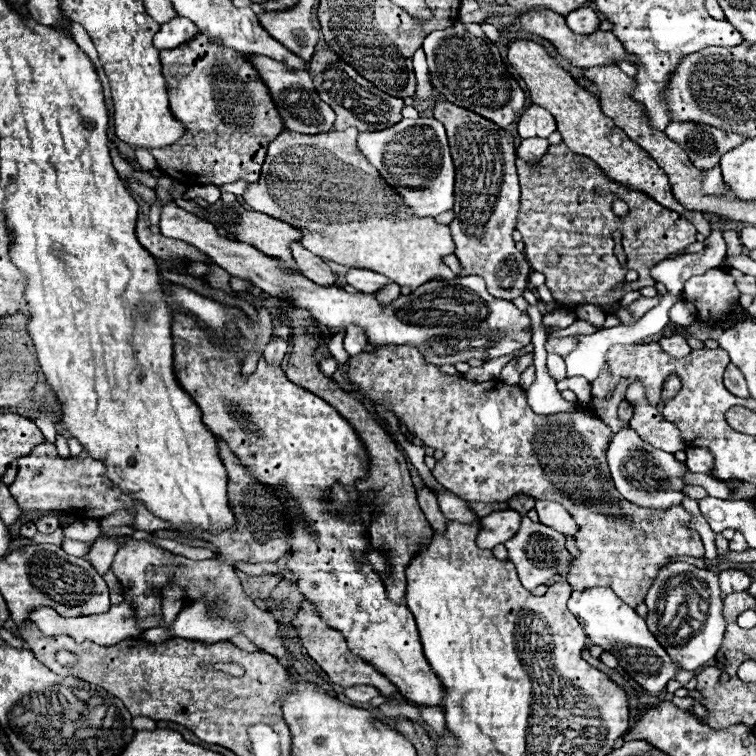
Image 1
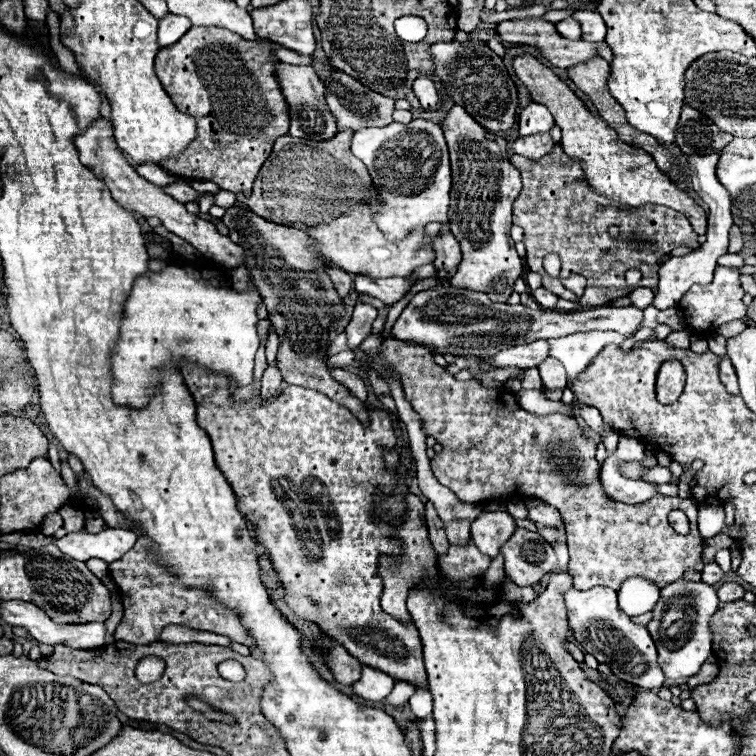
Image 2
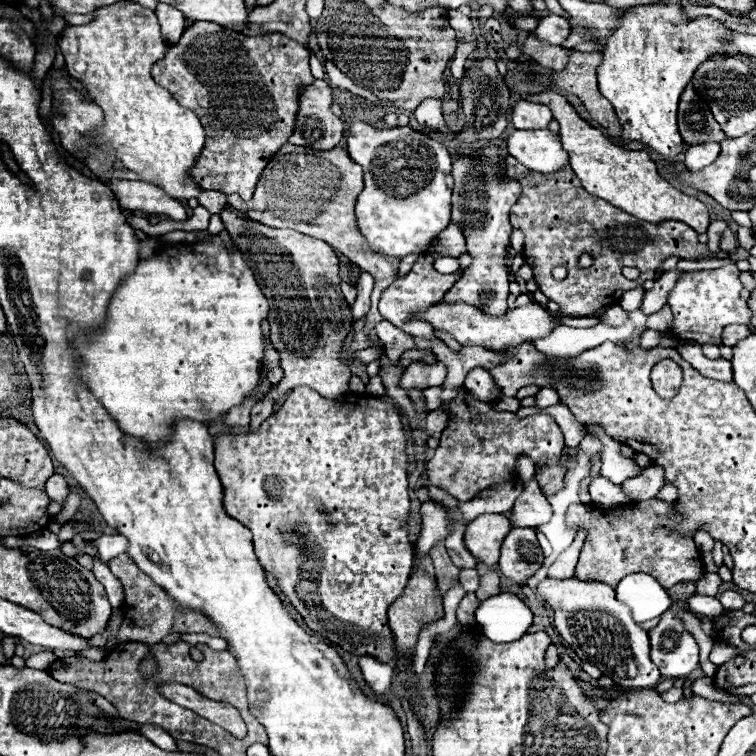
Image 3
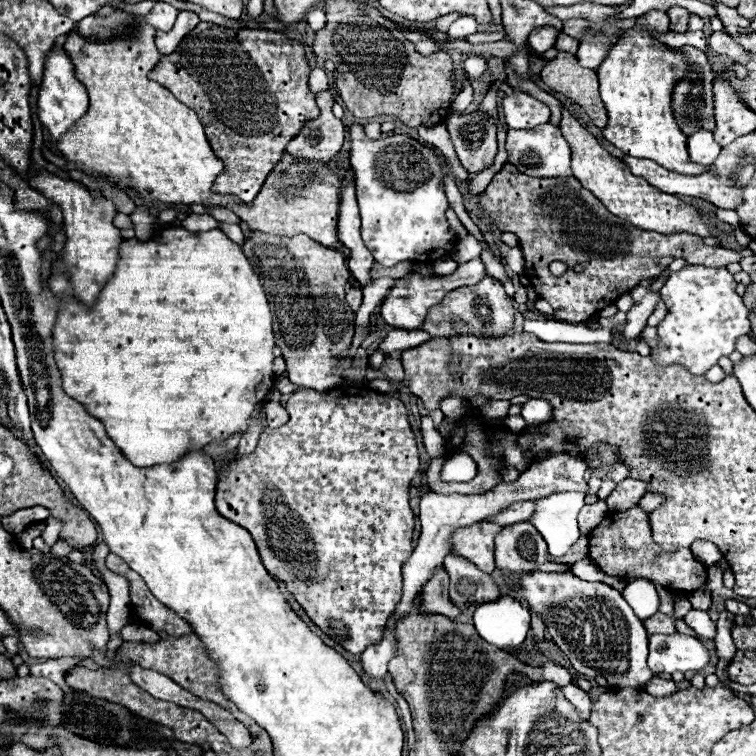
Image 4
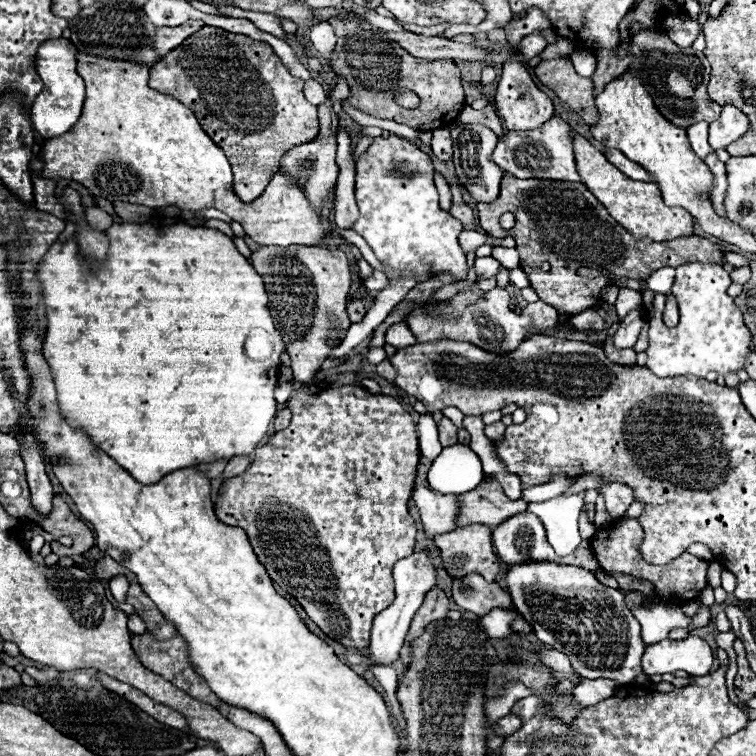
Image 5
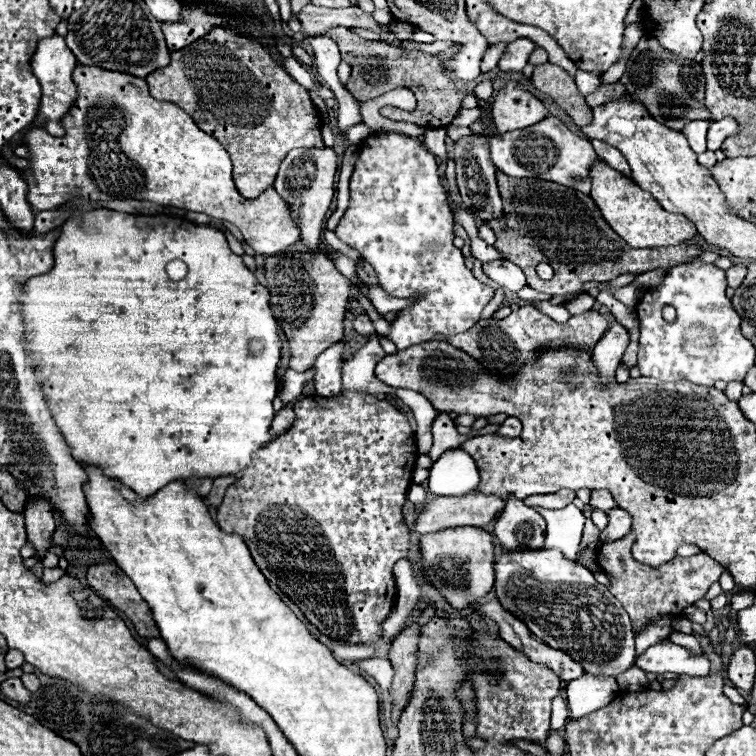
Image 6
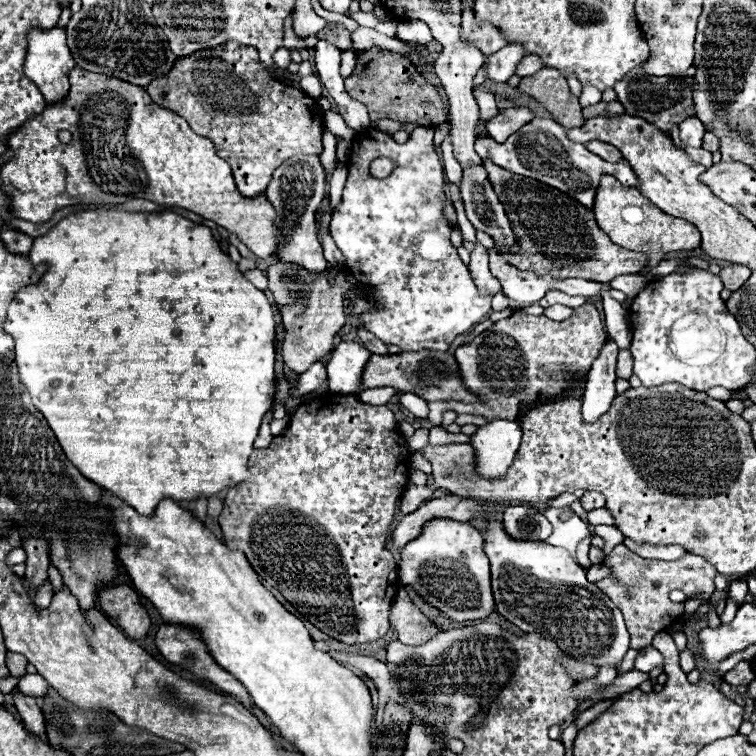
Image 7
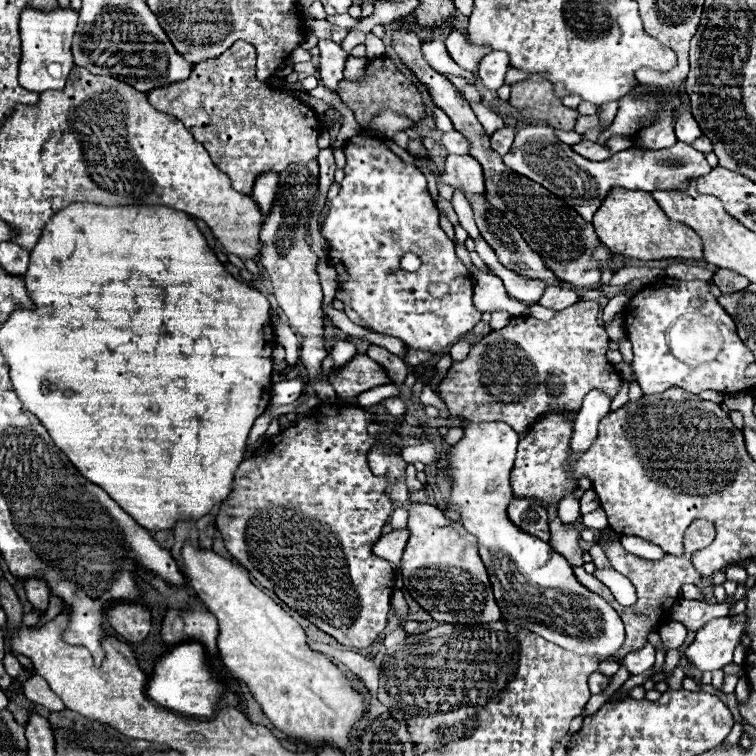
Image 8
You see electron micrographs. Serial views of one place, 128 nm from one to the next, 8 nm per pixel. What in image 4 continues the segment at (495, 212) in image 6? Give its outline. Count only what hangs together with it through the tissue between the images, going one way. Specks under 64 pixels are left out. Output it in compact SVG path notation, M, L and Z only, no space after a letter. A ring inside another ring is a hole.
M472 112L466 116L452 114L446 120L456 154L462 166L470 172L482 172L496 156L496 120L486 112Z

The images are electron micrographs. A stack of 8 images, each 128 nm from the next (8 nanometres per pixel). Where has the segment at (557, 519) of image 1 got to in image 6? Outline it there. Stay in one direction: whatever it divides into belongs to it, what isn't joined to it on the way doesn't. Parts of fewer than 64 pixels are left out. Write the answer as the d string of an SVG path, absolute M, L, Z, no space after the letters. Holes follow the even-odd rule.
M558 490L554 494L534 495L523 500L527 506L540 506L547 509L564 508L566 504L570 504L576 498L576 494L572 490ZM470 492L466 496L438 496L426 504L414 524L420 534L456 526L486 526L504 510L504 500L496 494Z

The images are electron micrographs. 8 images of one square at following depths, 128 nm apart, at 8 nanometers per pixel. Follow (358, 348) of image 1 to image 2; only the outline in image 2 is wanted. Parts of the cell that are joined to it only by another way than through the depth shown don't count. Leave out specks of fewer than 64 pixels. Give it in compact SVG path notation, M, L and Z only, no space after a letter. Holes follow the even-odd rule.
M356 302L354 306L354 314L346 326L346 336L348 336L348 348L350 350L356 350L362 340L366 336L370 336L372 332L372 322L374 318L378 316L378 310L372 308L370 304L364 304L364 302Z

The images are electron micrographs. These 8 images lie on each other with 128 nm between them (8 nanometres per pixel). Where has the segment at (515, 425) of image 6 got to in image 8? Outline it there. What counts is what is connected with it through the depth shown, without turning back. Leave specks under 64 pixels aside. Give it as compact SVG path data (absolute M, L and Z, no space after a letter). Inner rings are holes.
M472 422L464 430L464 438L446 454L446 470L452 478L450 502L460 508L464 528L478 538L478 550L494 586L502 618L580 656L596 656L600 660L612 658L624 642L624 624L616 610L598 594L584 588L576 580L568 560L552 550L548 542L518 532L506 516L506 508L512 500L508 478L520 434L504 422ZM550 590L558 590L558 594L574 592L574 602L550 602Z

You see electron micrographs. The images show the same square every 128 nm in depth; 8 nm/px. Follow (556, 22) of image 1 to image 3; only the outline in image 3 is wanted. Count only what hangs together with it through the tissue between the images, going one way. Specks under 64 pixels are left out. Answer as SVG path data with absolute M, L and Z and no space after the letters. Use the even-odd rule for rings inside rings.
M530 32L528 40L522 46L524 54L530 54L538 64L550 68L550 70L564 70L568 64L568 56L570 52L574 52L572 48L562 48L562 46L552 46L546 44L542 40L536 38L534 32Z

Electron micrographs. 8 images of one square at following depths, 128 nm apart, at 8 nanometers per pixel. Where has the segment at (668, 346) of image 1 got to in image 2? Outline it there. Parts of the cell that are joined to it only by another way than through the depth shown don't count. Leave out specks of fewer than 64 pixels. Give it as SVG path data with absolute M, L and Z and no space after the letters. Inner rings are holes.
M672 332L668 334L668 338L664 340L668 346L672 348L680 348L680 350L688 350L690 348L690 334L688 332Z

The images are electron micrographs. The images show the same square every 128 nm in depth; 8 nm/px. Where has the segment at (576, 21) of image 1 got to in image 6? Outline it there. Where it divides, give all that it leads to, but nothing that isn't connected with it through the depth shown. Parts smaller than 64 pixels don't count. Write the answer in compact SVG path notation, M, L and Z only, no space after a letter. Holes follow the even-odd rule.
M518 38L518 40L510 42L504 56L498 62L498 68L502 72L518 72L518 70L522 70L528 64L528 58L534 52L534 48L536 48L536 44L532 40L528 40L528 38Z

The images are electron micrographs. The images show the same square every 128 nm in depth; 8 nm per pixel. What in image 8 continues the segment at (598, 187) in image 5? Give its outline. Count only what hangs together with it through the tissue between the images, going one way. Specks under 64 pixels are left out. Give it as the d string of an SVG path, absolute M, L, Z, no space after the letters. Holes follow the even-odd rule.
M612 188L602 200L602 206L594 214L594 230L600 240L618 254L636 260L658 260L658 258L694 258L702 260L702 238L686 224L672 222L660 210L656 200L642 190Z

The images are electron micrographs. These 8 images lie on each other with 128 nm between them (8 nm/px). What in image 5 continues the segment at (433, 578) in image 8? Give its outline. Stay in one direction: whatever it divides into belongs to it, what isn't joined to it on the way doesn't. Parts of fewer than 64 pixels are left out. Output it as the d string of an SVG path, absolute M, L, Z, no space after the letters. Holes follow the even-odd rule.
M470 524L466 528L456 528L454 532L434 536L434 544L440 550L442 566L450 576L478 572L486 580L494 582L500 564L492 548L492 530L484 524Z

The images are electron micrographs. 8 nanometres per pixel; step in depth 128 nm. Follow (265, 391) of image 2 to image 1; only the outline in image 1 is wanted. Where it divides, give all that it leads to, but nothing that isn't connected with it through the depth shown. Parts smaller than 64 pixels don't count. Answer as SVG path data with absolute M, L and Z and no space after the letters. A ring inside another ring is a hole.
M272 336L272 338L268 340L266 348L264 348L264 358L266 358L266 360L270 360L270 362L274 362L274 360L278 360L278 362L280 362L280 360L284 358L286 350L288 350L288 342Z

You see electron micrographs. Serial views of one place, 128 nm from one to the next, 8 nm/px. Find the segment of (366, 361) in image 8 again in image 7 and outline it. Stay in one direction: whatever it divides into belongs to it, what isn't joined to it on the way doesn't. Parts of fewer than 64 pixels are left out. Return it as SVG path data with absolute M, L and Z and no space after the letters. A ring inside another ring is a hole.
M418 350L418 352L400 352L388 356L372 356L364 368L362 376L364 388L382 388L392 386L400 392L412 392L422 396L426 402L436 400L456 400L456 402L476 402L478 398L470 392L458 368L456 358L450 352L432 352L432 350Z

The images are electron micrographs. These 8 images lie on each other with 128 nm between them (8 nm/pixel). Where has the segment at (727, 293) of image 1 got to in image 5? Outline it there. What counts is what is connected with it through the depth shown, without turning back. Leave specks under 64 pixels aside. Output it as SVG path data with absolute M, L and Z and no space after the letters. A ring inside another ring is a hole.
M690 262L676 268L676 280L672 286L672 296L678 302L680 322L674 328L668 328L662 322L662 312L666 304L664 294L654 296L654 312L650 314L650 344L646 348L648 362L646 366L656 376L698 376L706 378L708 374L726 376L744 366L746 354L752 346L752 334L742 320L740 308L734 304L734 298L726 294L732 284L730 274L718 264Z

